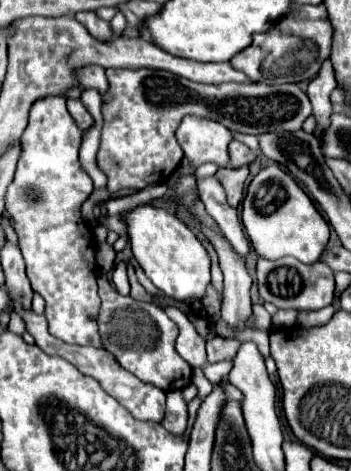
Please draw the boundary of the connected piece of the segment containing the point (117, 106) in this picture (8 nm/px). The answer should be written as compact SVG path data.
M108 68L108 92L102 96L102 134L100 134L100 150L96 154L98 168L108 178L108 188L112 194L122 190L144 190L150 184L166 182L172 172L178 168L182 160L182 148L176 142L176 128L184 116L210 118L218 120L232 132L254 134L260 136L264 132L296 132L302 128L302 122L312 114L312 104L306 92L300 90L298 84L282 84L270 86L262 82L226 82L226 84L198 84L186 78L180 78L166 70L128 70L128 68Z

